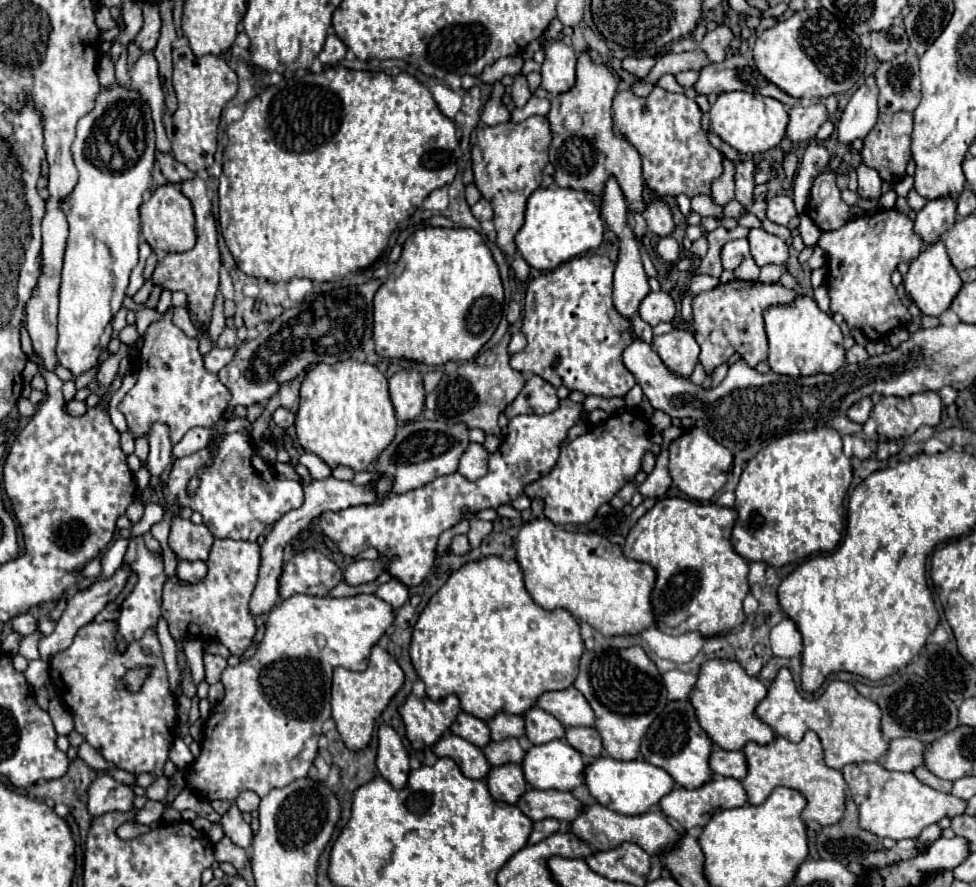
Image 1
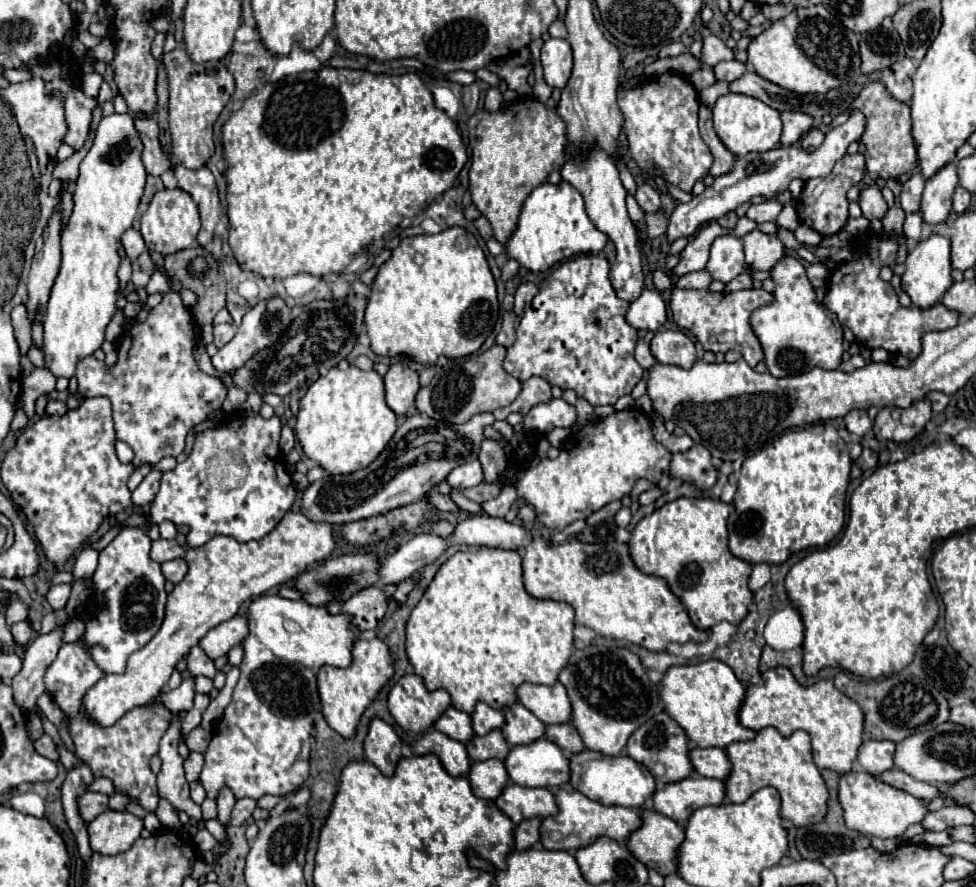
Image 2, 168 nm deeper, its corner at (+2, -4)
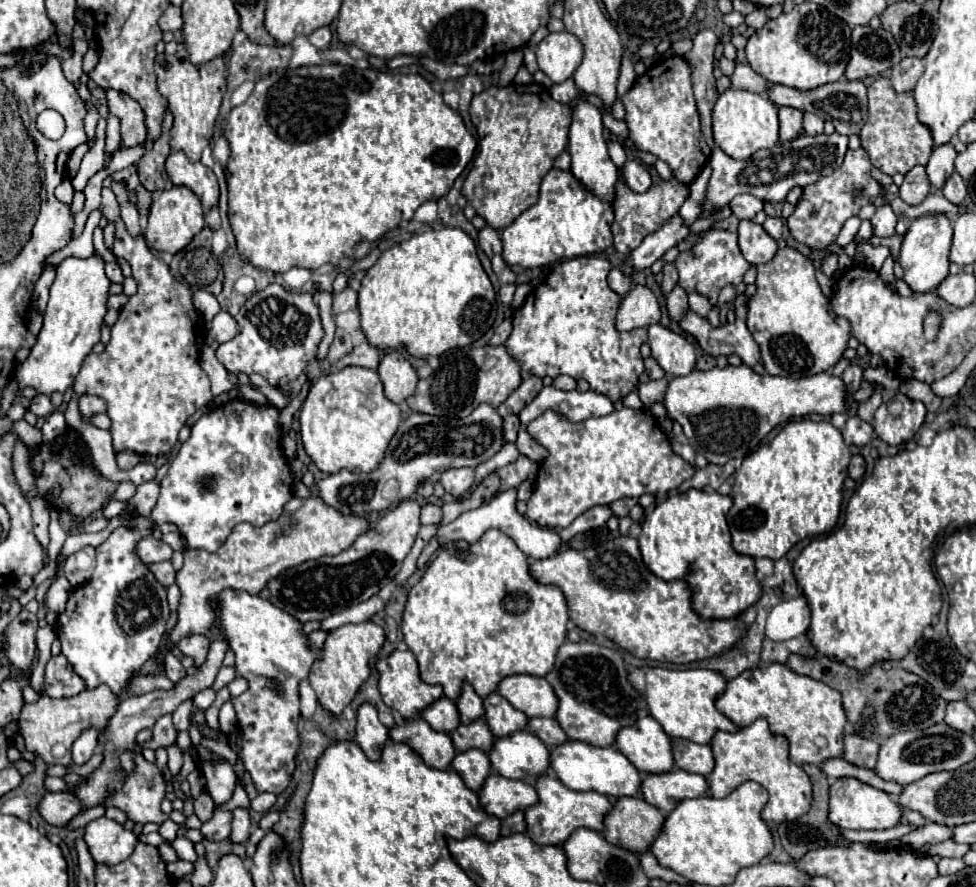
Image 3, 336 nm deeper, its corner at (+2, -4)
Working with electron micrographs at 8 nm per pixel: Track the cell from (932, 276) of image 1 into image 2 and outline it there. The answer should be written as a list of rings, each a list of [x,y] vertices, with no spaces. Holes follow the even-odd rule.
[[[931,234],[929,238],[921,240],[915,248],[909,250],[907,260],[905,260],[905,274],[903,274],[901,286],[909,294],[911,302],[917,308],[929,308],[929,306],[937,304],[939,298],[943,296],[943,290],[947,290],[947,286],[951,286],[953,278],[951,278],[949,250],[951,250],[951,242],[949,242],[949,238],[945,238],[941,234]]]

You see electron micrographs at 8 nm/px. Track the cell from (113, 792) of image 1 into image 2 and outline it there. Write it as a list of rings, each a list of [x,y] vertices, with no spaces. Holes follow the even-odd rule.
[[[83,792],[77,800],[77,806],[79,806],[79,814],[85,822],[91,822],[95,816],[99,816],[101,812],[107,810],[107,800],[109,796],[105,794],[97,794],[97,792]]]

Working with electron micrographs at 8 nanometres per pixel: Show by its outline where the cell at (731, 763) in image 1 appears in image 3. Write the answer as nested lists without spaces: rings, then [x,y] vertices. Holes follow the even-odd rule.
[[[673,740],[673,756],[675,756],[675,766],[681,770],[693,772],[707,776],[715,768],[715,758],[711,754],[711,746],[701,746],[689,740]]]

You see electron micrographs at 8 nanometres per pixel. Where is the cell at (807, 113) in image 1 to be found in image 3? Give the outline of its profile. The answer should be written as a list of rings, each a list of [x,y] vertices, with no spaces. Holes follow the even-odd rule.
[[[781,106],[779,108],[779,138],[791,140],[803,132],[803,112],[795,108]]]

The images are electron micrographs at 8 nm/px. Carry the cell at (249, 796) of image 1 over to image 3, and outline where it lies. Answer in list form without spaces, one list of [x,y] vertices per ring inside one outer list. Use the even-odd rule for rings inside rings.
[[[215,810],[213,818],[201,826],[201,834],[209,840],[225,840],[231,834],[231,822],[233,822],[233,812],[229,810]]]

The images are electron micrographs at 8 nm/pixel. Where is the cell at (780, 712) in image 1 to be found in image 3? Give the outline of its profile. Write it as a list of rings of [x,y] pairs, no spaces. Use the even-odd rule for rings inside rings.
[[[761,664],[729,680],[725,694],[717,700],[717,708],[739,728],[749,726],[757,718],[765,718],[771,732],[789,738],[789,758],[799,766],[821,766],[829,758],[843,756],[847,714],[841,704],[841,694],[819,680],[795,674],[785,664]]]

